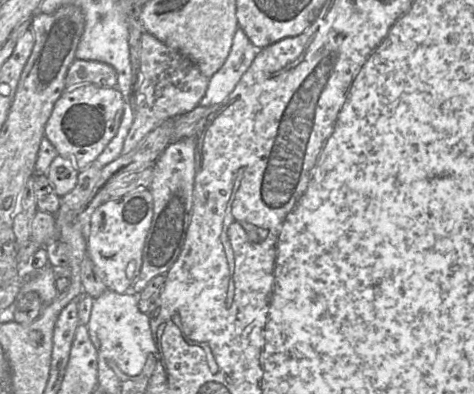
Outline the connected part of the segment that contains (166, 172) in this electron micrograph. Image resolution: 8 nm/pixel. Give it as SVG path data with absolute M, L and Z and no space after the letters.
M195 138L170 143L153 164L153 177L149 190L153 197L153 217L142 251L140 274L132 286L132 294L139 295L148 282L158 275L165 275L177 260L189 227L195 179Z

